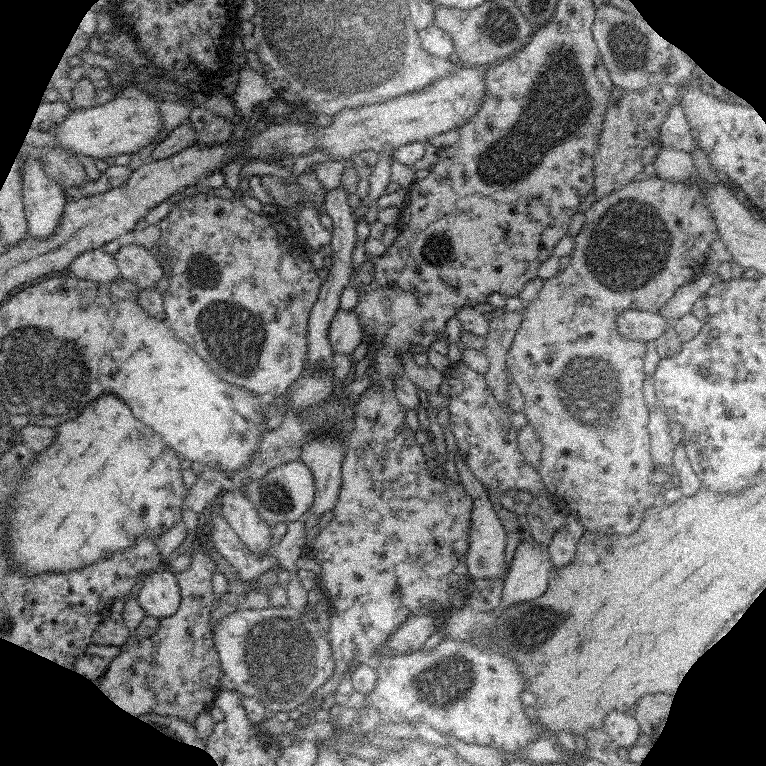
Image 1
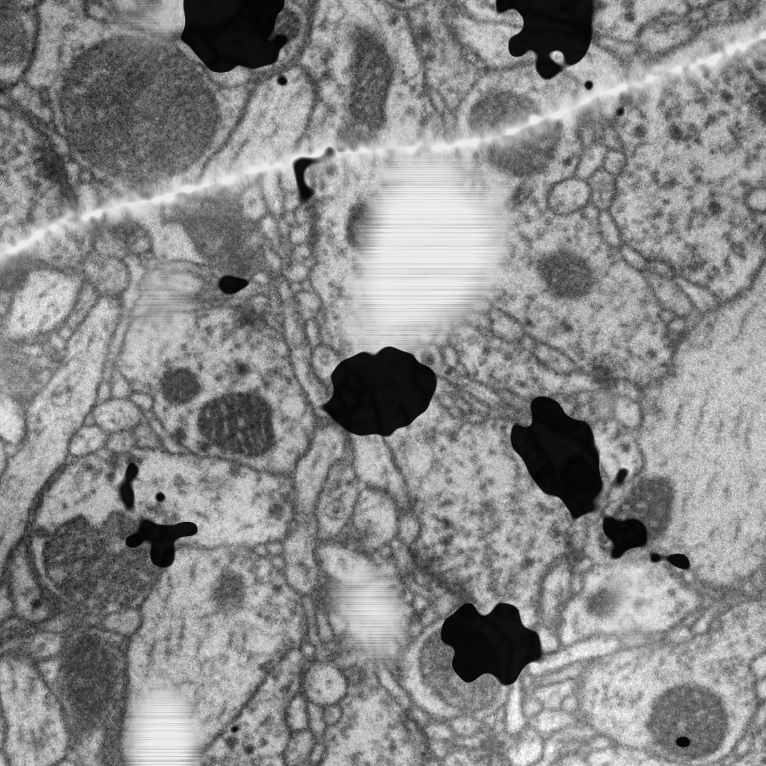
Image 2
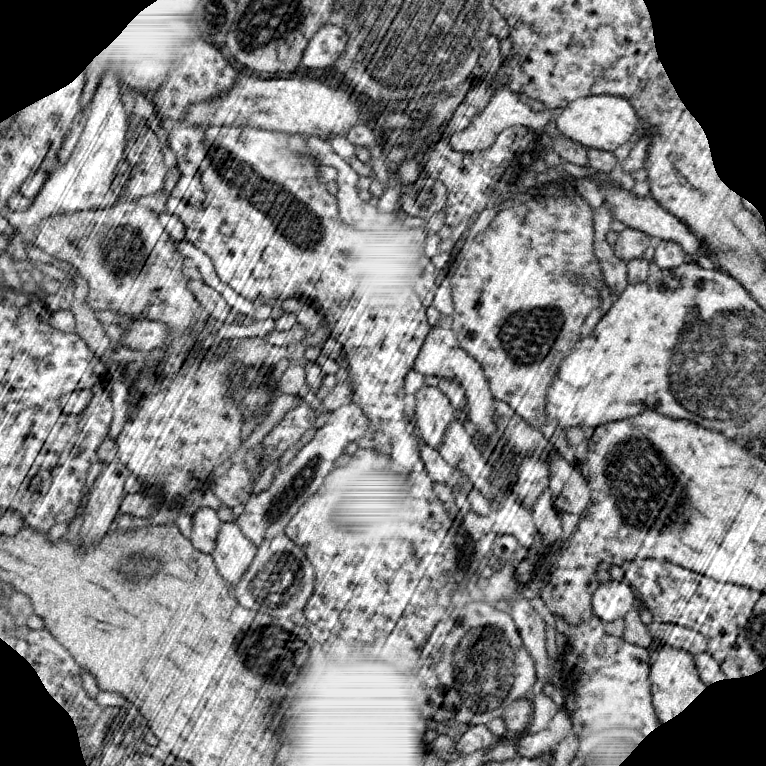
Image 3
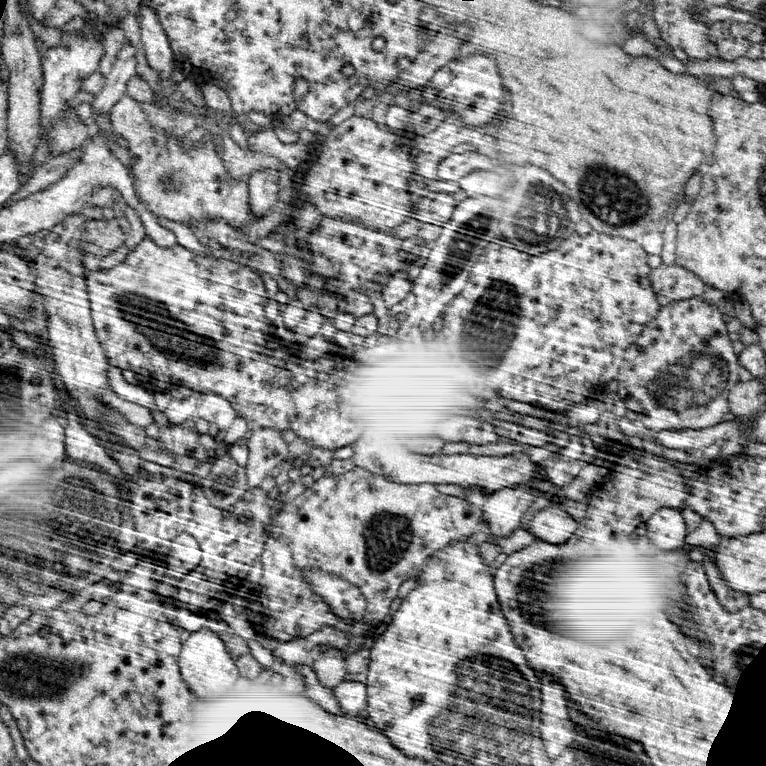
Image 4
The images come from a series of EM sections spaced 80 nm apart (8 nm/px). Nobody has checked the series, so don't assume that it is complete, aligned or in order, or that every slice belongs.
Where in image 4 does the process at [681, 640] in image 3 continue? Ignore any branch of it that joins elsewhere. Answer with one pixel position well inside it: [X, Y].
[730, 600]

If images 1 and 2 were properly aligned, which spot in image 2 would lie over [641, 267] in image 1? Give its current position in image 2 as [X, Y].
[541, 140]

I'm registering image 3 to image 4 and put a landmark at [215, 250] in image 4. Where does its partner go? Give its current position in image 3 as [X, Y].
[201, 268]

